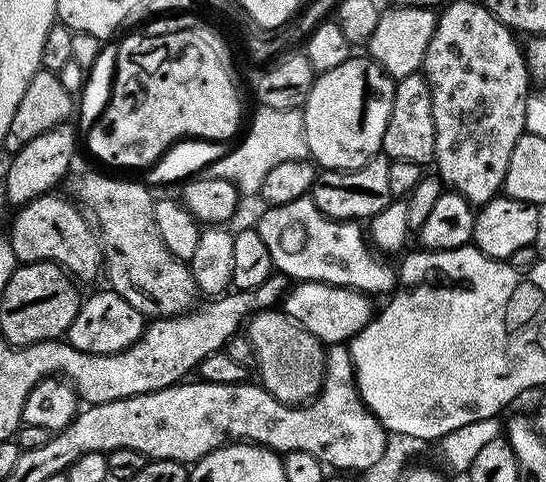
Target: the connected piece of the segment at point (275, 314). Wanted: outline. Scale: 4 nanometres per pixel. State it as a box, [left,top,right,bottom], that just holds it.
[247,309,326,405]

